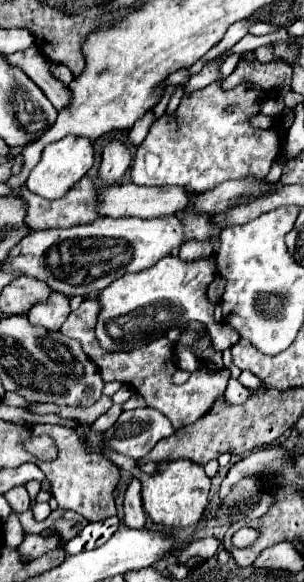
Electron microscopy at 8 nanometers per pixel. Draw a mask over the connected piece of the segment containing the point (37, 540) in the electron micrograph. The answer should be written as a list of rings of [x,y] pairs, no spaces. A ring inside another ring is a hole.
[[[52,532],[50,536],[42,536],[42,534],[24,534],[24,540],[22,544],[16,548],[18,554],[26,556],[28,562],[44,556],[44,554],[50,554],[54,550],[60,550],[62,548],[62,538]]]

